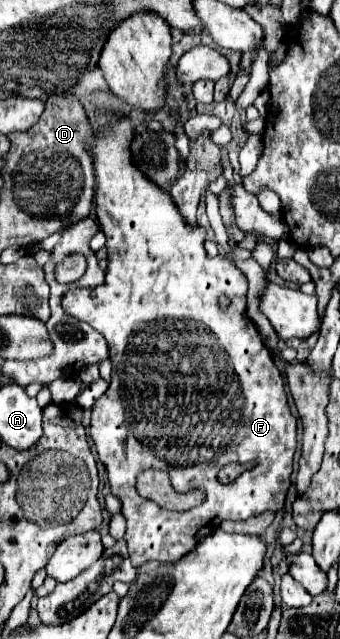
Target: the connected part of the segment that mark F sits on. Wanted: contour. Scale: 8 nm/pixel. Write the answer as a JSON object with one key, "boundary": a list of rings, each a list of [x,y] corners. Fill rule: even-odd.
{"boundary":[[[120,119],[120,121],[106,123],[106,125],[100,125],[100,127],[92,129],[92,141],[90,141],[90,149],[88,151],[90,151],[90,155],[94,159],[94,175],[96,175],[96,195],[94,195],[96,197],[96,221],[102,227],[102,233],[106,235],[106,251],[108,251],[106,283],[99,285],[98,289],[75,289],[69,291],[62,297],[62,307],[72,317],[88,323],[100,335],[104,335],[104,339],[108,343],[110,361],[112,361],[112,379],[110,379],[110,387],[108,387],[106,395],[102,395],[92,407],[90,437],[96,443],[98,459],[106,467],[110,491],[122,503],[120,513],[124,515],[124,519],[128,523],[124,541],[128,543],[130,559],[132,559],[134,567],[138,569],[146,561],[176,561],[176,559],[182,559],[184,555],[188,555],[200,543],[200,539],[204,539],[208,533],[218,529],[224,519],[248,519],[248,517],[254,517],[258,513],[280,511],[284,507],[284,499],[286,499],[286,493],[288,493],[288,487],[290,487],[292,457],[294,457],[294,449],[296,449],[296,419],[292,417],[292,411],[288,407],[288,397],[286,397],[286,389],[284,389],[284,377],[282,377],[280,369],[276,367],[276,363],[272,361],[270,349],[264,345],[254,321],[250,321],[246,317],[248,281],[246,281],[244,273],[238,271],[236,267],[232,267],[232,263],[228,259],[224,259],[224,257],[216,257],[214,259],[214,257],[206,255],[206,249],[204,249],[206,229],[200,227],[200,225],[188,225],[186,221],[182,221],[184,217],[180,215],[178,207],[174,205],[172,195],[166,189],[154,185],[154,181],[150,181],[132,163],[132,151],[130,151],[132,139],[134,139],[134,127],[132,127],[130,119]],[[220,295],[226,295],[232,301],[226,311],[220,311],[220,307],[218,307],[218,297]],[[226,463],[240,463],[240,465],[252,463],[254,467],[250,471],[244,471],[240,475],[240,479],[236,479],[234,483],[222,485],[222,483],[216,481],[216,473]],[[144,469],[162,469],[162,471],[166,471],[168,477],[170,477],[170,485],[174,487],[176,493],[188,493],[192,489],[202,489],[206,493],[206,501],[200,507],[194,507],[190,511],[180,511],[180,513],[166,511],[158,503],[148,501],[148,499],[138,495],[134,485],[136,485],[138,473],[144,471]]]}

